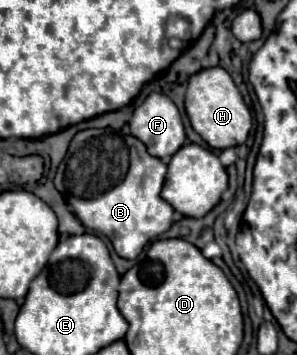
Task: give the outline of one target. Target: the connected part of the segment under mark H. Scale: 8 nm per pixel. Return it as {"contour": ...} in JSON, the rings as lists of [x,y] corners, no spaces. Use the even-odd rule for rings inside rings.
{"contour":[[[208,68],[190,76],[186,90],[186,114],[192,128],[204,138],[204,142],[214,150],[232,148],[244,144],[252,128],[252,116],[244,104],[242,94],[232,82],[224,68]]]}

